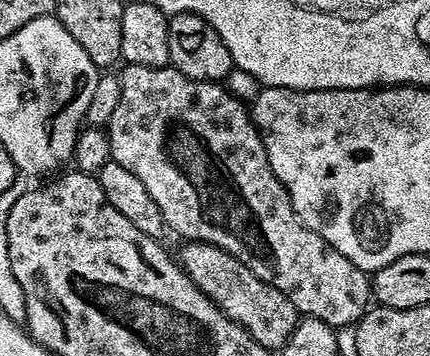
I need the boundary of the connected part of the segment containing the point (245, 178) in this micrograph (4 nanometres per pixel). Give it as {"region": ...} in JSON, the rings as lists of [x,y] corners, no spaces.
{"region":[[[126,64],[121,67],[121,70],[117,75],[120,86],[119,103],[108,123],[110,156],[113,162],[120,164],[120,168],[128,168],[128,172],[132,172],[132,176],[140,179],[140,184],[144,184],[148,196],[152,196],[152,200],[156,200],[156,205],[160,207],[160,212],[164,212],[167,227],[173,233],[175,230],[180,236],[179,239],[207,242],[228,252],[236,260],[240,260],[240,264],[244,264],[244,268],[248,268],[260,280],[271,282],[277,290],[284,292],[284,296],[288,296],[288,300],[292,300],[292,304],[298,309],[299,315],[315,318],[335,328],[350,328],[357,324],[366,315],[372,302],[371,279],[368,277],[367,271],[356,268],[356,264],[352,264],[352,260],[348,260],[348,256],[336,252],[336,248],[332,248],[332,244],[328,244],[319,234],[312,232],[312,228],[303,226],[302,221],[298,218],[298,213],[292,208],[292,200],[288,196],[284,184],[280,184],[276,172],[272,172],[272,168],[268,164],[266,149],[262,144],[263,135],[258,133],[258,128],[254,125],[254,119],[247,103],[236,100],[236,96],[232,96],[226,91],[225,85],[192,80],[181,74],[179,70],[175,70],[171,65],[164,68],[144,68],[140,64]]]}

